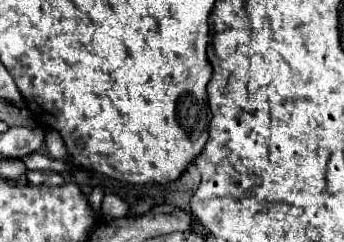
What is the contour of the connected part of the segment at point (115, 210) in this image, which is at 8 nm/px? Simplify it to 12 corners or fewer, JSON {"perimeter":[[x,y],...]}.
{"perimeter":[[117,194],[101,202],[105,220],[125,216],[129,206]]}

